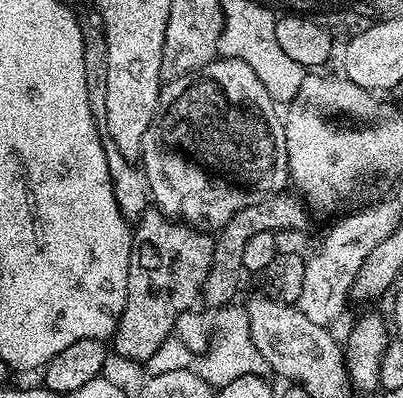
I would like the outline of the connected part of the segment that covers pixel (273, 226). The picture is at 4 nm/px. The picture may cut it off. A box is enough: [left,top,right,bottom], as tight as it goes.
[203,192,309,310]

